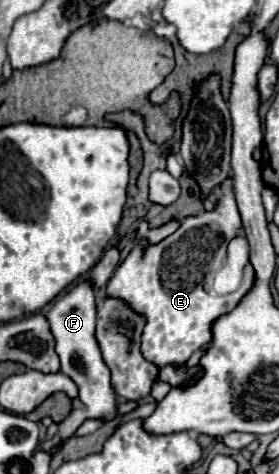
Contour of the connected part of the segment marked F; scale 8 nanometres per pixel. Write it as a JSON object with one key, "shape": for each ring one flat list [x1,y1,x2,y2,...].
{"shape":[[91,280,75,284,47,312,47,320,51,324,51,332,57,342,55,350,61,358,61,372,67,374,77,384,79,400,85,404,83,410,73,410,71,416,58,425,58,434,61,434,61,438,69,438,69,434,73,434,85,418,101,418,107,422,115,418,117,414,115,392,109,382,109,368,105,366,101,358,101,350,93,336,95,334,95,312,97,312,97,302,95,302,95,288]]}

